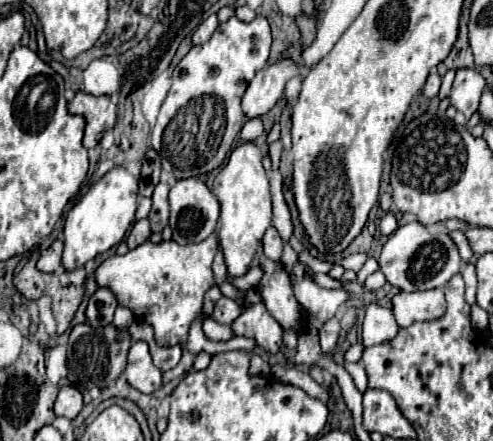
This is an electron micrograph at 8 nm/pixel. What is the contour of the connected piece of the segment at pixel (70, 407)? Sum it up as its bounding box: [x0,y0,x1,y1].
[55,387,83,419]

